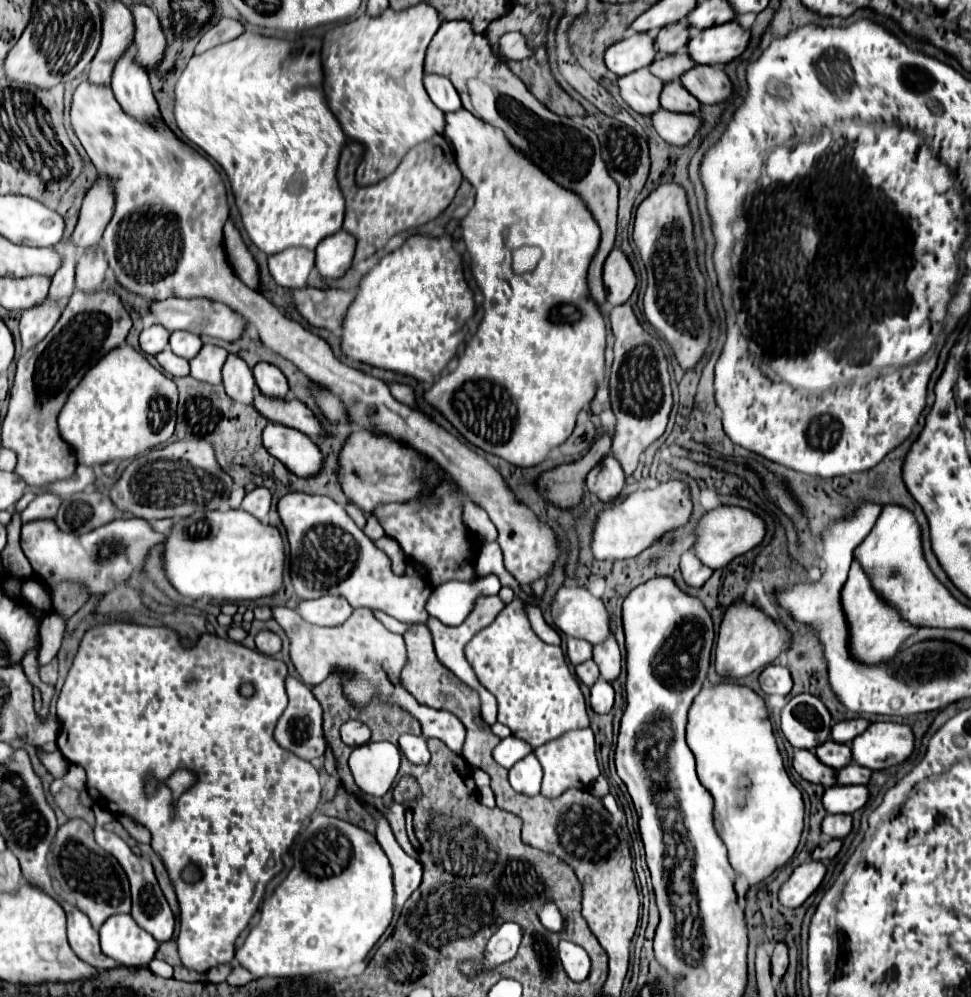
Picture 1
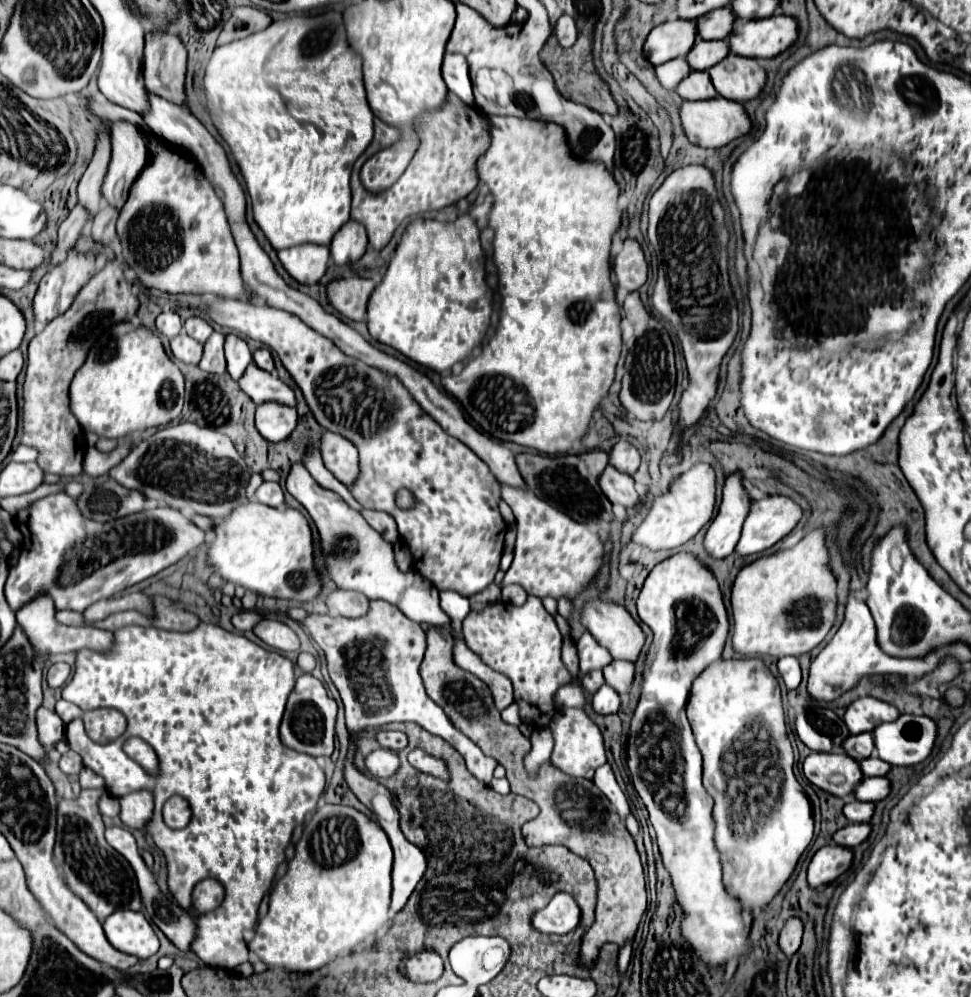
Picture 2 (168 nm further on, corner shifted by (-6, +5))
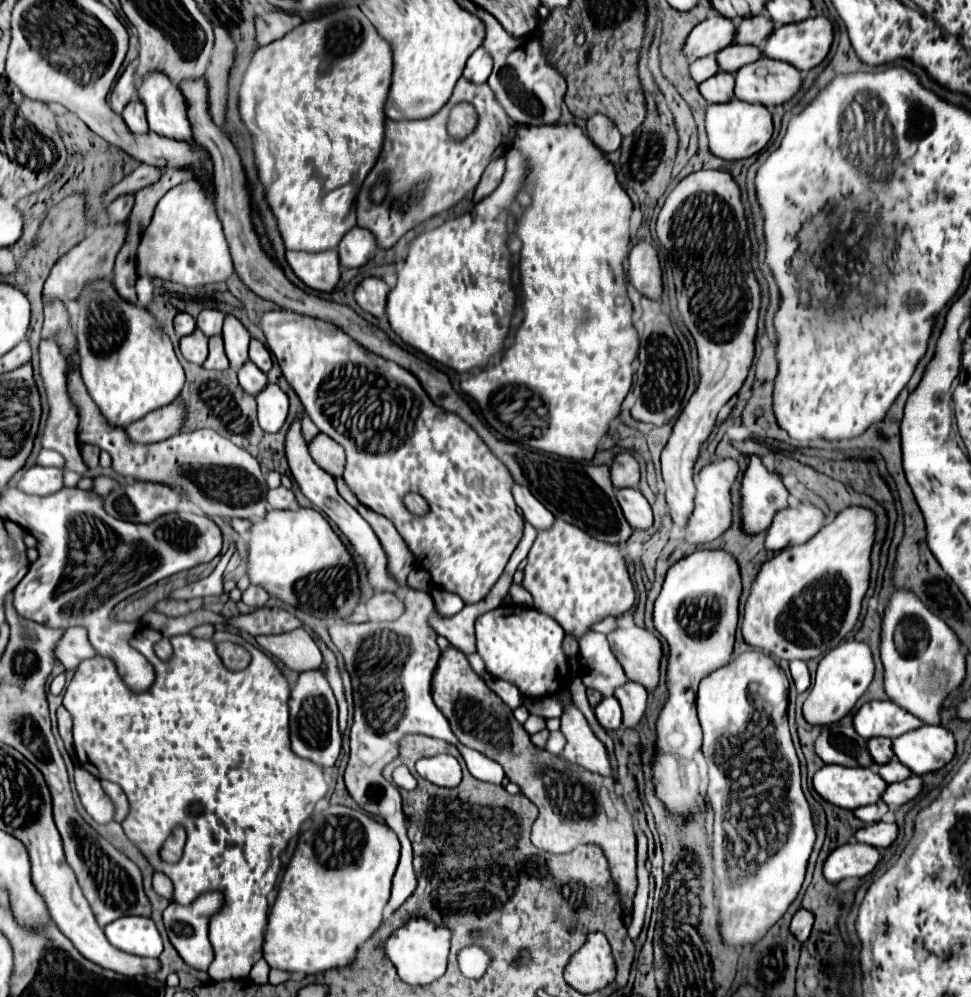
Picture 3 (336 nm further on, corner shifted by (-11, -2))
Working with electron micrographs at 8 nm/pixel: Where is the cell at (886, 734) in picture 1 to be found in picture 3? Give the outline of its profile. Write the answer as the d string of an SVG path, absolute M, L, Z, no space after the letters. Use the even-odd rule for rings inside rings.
M925 724L893 740L893 754L913 774L943 768L955 754L953 734L937 724Z

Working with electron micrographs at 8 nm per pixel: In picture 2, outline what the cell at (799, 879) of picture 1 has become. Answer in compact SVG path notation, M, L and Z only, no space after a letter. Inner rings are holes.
M826 845L816 851L808 865L808 883L812 887L822 887L836 877L840 877L844 871L850 869L854 859L854 851L850 847L842 845Z

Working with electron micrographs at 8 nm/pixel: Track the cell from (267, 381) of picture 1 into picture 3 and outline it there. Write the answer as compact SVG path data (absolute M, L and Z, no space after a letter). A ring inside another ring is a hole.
M251 340L251 344L249 344L249 358L265 374L271 370L271 354L259 340Z

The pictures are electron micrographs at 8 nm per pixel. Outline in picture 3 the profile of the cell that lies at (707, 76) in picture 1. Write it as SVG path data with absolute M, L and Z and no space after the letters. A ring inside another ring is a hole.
M761 56L735 72L735 98L773 110L795 96L801 86L799 70L787 62Z

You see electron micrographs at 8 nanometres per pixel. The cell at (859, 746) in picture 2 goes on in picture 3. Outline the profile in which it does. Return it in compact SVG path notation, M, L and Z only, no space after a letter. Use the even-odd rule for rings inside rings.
M871 738L867 742L867 750L869 750L875 764L887 764L891 760L891 756L893 756L889 738Z

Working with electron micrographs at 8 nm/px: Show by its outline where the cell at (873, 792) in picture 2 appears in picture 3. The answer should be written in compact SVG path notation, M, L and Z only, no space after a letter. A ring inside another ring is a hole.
M911 776L907 780L903 780L903 782L889 784L881 798L883 798L883 802L889 808L899 808L901 804L909 802L911 798L915 798L919 792L921 792L921 778L919 776Z

